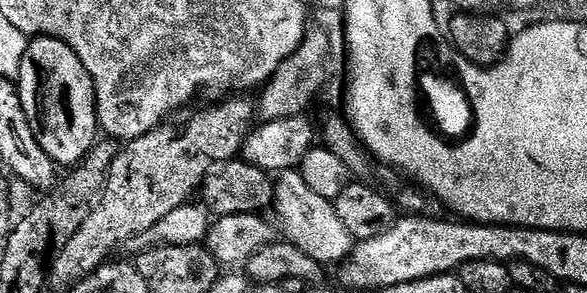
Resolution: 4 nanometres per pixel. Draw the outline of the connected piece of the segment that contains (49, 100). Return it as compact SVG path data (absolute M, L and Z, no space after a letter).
M53 36L29 39L26 56L18 81L22 106L30 118L30 130L38 138L38 146L58 166L75 166L92 149L98 139L96 122L96 83L90 78L86 66L74 54L65 40Z

